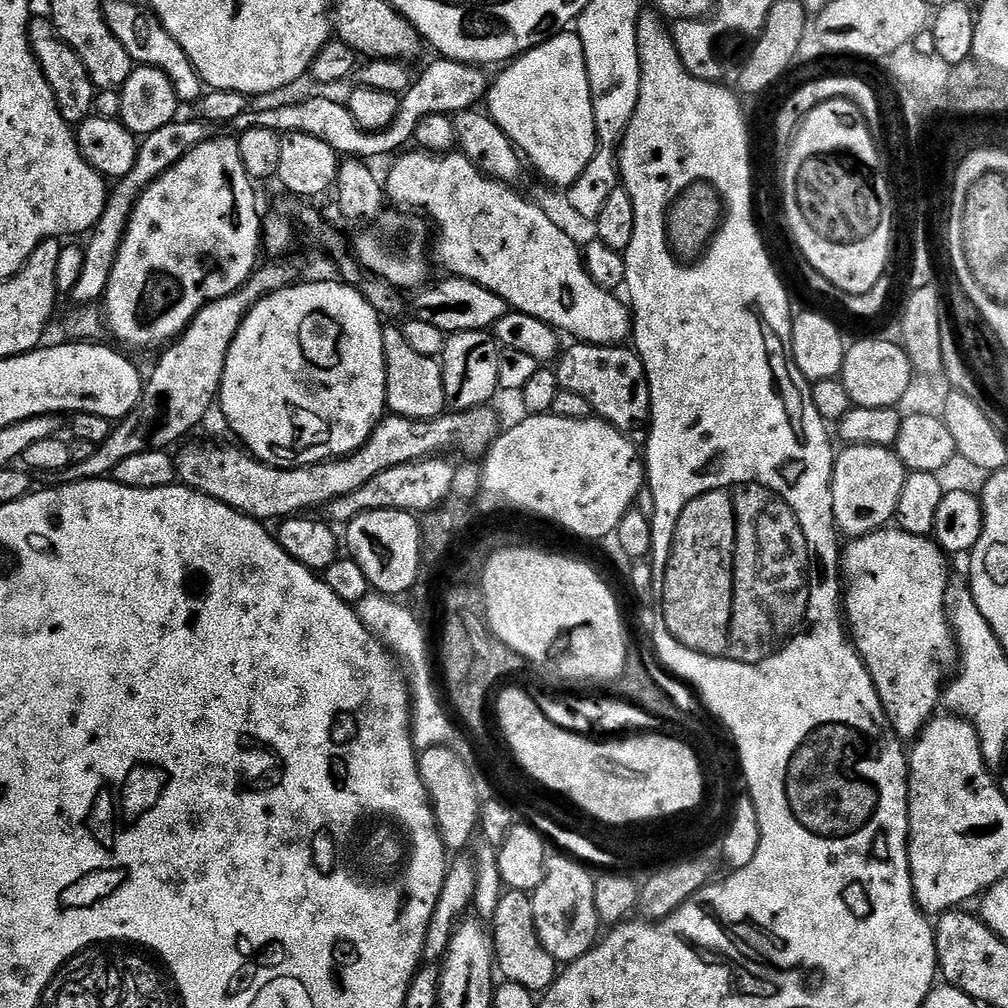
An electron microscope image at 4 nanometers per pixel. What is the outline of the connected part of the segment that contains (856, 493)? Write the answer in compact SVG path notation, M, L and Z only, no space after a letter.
M853 444L843 450L832 465L832 519L845 537L855 538L885 527L895 517L906 469L888 446Z

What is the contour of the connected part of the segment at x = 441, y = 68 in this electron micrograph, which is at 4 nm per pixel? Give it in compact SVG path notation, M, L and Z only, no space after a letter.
M436 58L424 72L409 85L399 97L398 110L383 130L364 129L356 123L352 113L341 101L340 103L324 96L312 96L298 102L282 104L272 108L248 108L245 113L248 120L256 120L257 128L272 129L278 133L296 132L310 134L326 142L340 156L371 160L388 152L395 153L398 147L413 139L414 129L422 117L434 115L450 116L470 106L472 98L483 97L485 85L478 84L475 69L456 60Z

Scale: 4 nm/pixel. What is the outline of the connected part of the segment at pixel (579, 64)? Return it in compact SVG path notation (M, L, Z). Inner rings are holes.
M560 30L552 35L556 34L557 36L550 37L545 44L540 44L537 48L529 47L503 69L505 72L493 82L492 88L490 84L487 89L486 111L492 117L492 121L508 135L508 139L516 146L520 146L523 140L535 138L536 127L539 126L540 119L544 116L544 133L541 134L540 140L526 145L524 152L522 148L522 156L523 159L525 156L536 167L536 172L542 179L557 184L561 190L567 190L582 174L582 170L586 168L590 158L594 158L597 145L596 123L594 122L590 84L585 80L587 70L586 64L582 60L582 44L575 31Z

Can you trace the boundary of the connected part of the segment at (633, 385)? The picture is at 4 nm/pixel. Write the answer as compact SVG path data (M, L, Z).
M576 342L573 345L573 348L565 347L554 364L556 380L561 389L582 394L599 419L613 424L625 434L632 434L635 428L643 429L650 420L648 379L635 351L628 346L610 344Z

